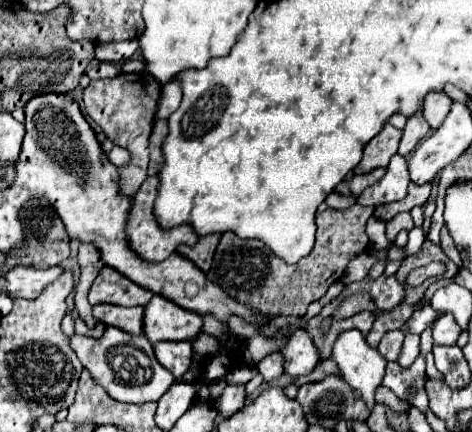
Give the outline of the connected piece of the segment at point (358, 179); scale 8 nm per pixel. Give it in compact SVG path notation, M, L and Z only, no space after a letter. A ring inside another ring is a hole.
M381 167L381 169L375 169L375 171L371 171L371 173L365 173L365 175L353 175L353 179L349 181L351 195L359 197L367 187L371 187L375 181L383 179L385 171L387 171L387 169L385 169L385 167Z

